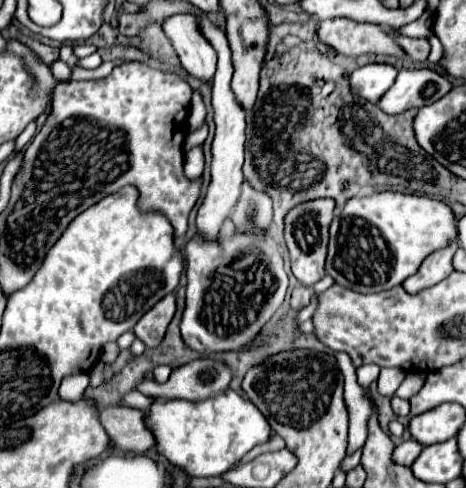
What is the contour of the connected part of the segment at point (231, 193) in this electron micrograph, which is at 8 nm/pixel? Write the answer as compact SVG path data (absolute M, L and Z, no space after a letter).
M196 16L196 22L200 26L200 32L204 32L204 38L208 38L208 42L212 44L212 48L218 54L218 68L216 68L216 76L214 76L214 90L212 90L212 110L214 110L214 124L216 124L216 132L214 132L214 140L212 140L212 166L210 166L210 186L206 192L206 198L202 200L200 208L198 208L198 216L196 216L196 228L198 234L204 240L216 240L222 222L230 216L238 196L240 196L240 184L242 184L242 164L244 164L244 130L246 130L246 122L244 122L244 108L238 104L232 88L230 88L230 80L232 80L232 52L226 40L226 34L222 28L214 26L206 16Z

